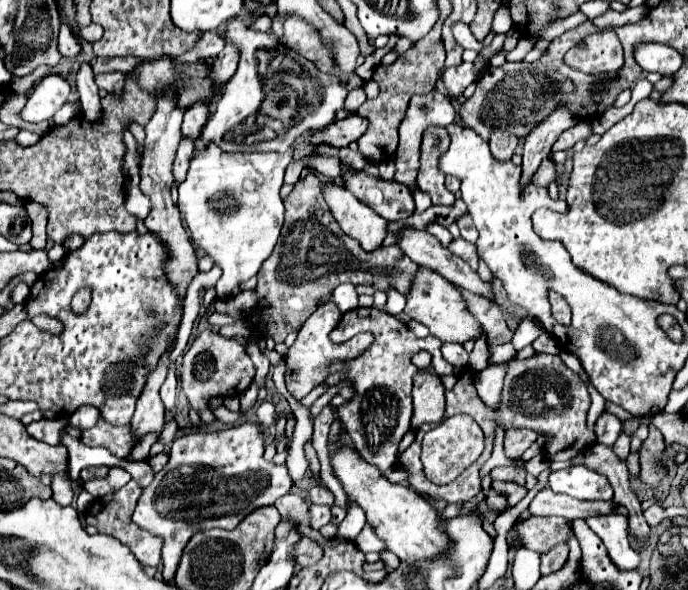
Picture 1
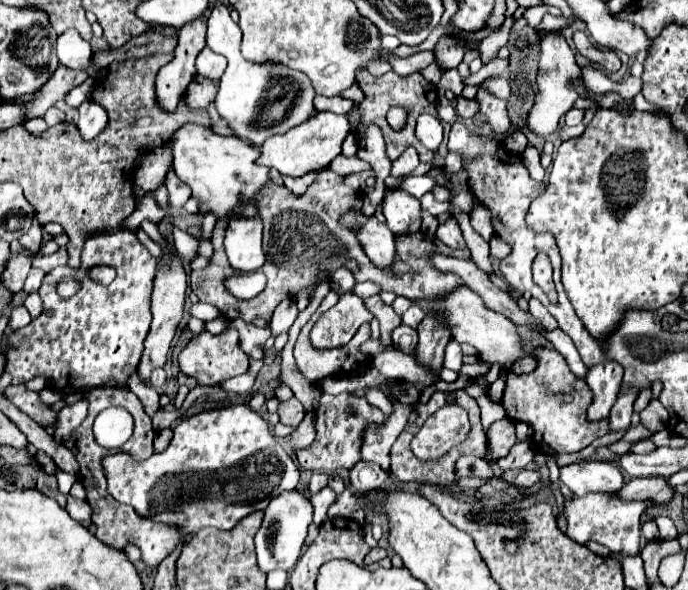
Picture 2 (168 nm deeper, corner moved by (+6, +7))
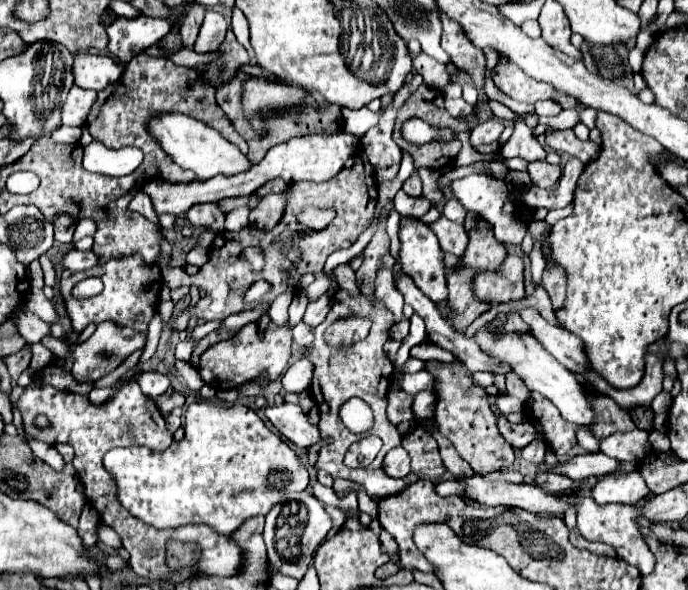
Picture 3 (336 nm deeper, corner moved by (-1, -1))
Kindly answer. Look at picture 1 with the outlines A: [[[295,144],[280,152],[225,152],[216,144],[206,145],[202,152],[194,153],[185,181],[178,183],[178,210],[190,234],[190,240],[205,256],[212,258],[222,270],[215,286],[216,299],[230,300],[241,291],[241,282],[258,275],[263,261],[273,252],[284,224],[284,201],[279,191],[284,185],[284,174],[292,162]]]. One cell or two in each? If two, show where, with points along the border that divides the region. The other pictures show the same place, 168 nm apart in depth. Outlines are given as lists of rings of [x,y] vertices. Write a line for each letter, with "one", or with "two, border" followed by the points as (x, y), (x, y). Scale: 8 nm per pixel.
A: one

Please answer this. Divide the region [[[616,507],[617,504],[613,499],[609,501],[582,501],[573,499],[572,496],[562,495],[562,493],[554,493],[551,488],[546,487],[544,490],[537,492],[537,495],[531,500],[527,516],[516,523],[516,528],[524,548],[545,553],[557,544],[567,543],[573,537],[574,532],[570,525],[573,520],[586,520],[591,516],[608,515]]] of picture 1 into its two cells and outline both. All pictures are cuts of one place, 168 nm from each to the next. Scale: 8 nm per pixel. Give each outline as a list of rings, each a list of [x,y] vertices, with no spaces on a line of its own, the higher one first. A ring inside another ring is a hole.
[[[551,488],[537,492],[528,506],[527,515],[542,517],[562,517],[572,522],[575,519],[586,520],[591,516],[608,515],[613,512],[617,504],[615,501],[594,500],[582,501],[572,496],[554,493]]]
[[[527,515],[516,523],[516,528],[524,548],[540,553],[567,543],[574,535],[570,522],[562,517]]]

